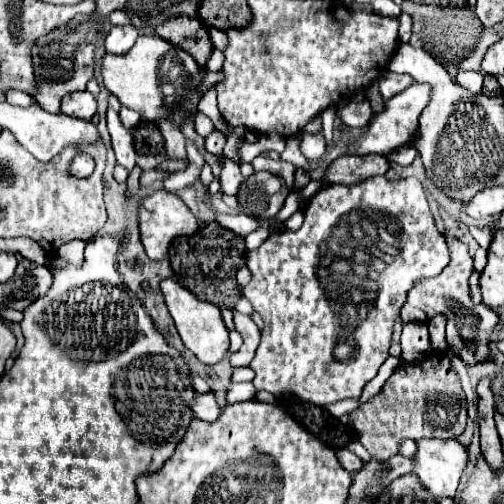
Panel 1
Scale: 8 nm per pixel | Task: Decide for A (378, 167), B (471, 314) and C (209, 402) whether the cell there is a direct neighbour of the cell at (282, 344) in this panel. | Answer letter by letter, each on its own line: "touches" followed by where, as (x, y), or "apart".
A: touches (357, 183)
B: touches (428, 277)
C: apart

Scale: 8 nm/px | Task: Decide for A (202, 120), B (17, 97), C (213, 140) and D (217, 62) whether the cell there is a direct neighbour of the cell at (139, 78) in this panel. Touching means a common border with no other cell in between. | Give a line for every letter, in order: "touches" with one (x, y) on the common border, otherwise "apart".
A: apart
B: apart
C: apart
D: apart

